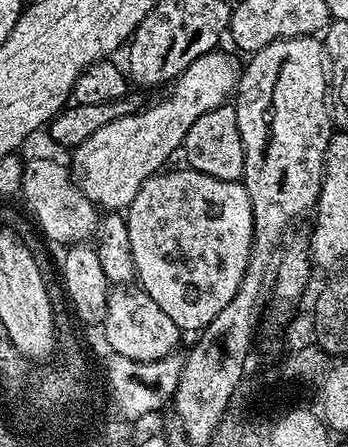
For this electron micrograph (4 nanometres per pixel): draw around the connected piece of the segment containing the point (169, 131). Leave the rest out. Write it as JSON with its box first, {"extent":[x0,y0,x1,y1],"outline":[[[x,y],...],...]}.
{"extent":[70,48,240,212],"outline":[[[217,48],[211,54],[203,54],[185,74],[180,75],[174,83],[172,98],[160,102],[157,106],[141,109],[139,113],[126,115],[116,119],[109,126],[99,128],[80,146],[75,147],[76,154],[70,161],[74,171],[75,181],[79,183],[80,190],[94,202],[97,207],[108,212],[124,212],[132,205],[132,201],[138,196],[145,182],[155,174],[165,169],[164,161],[172,153],[179,151],[184,144],[184,138],[190,132],[190,128],[203,114],[218,109],[229,101],[228,98],[236,90],[240,82],[240,66],[228,54],[223,54],[223,49]]]}

